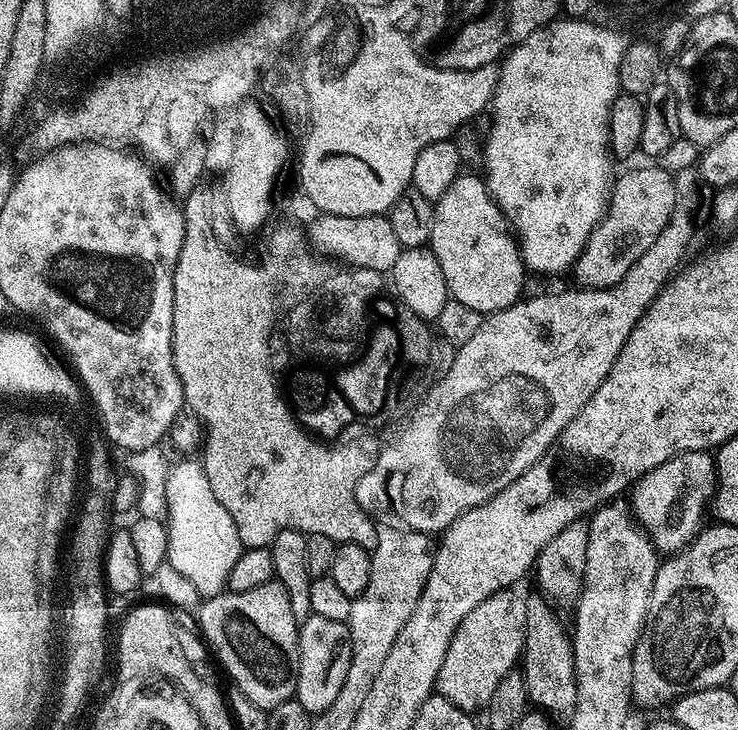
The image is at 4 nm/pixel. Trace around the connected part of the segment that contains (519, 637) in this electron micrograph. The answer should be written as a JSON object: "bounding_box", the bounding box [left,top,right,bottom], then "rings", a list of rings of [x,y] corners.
{"bounding_box":[435,590,526,714],"rings":[[[516,590],[499,592],[482,602],[482,606],[474,606],[474,610],[470,610],[470,614],[462,618],[450,642],[450,650],[446,650],[446,658],[442,658],[442,670],[438,670],[435,691],[469,714],[475,713],[475,708],[483,709],[490,702],[490,694],[494,694],[498,682],[502,682],[502,674],[517,667],[524,650],[525,626],[526,600],[523,595],[520,597]]]}

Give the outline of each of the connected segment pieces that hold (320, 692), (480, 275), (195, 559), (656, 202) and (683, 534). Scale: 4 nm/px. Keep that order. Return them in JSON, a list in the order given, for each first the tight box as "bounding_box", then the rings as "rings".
[{"bounding_box":[294,615,352,713],"rings":[[[313,615],[303,620],[298,638],[298,686],[294,699],[310,713],[325,712],[334,698],[338,698],[342,682],[346,682],[346,670],[350,670],[351,657],[352,639],[347,623]]]},{"bounding_box":[430,176,526,314],"rings":[[[457,176],[450,190],[435,201],[430,247],[446,274],[449,297],[487,314],[521,299],[526,269],[508,221],[489,194],[487,183],[477,176]]]},{"bounding_box":[167,463,242,598],"rings":[[[199,463],[176,464],[171,469],[167,498],[167,561],[194,586],[200,598],[220,595],[227,589],[230,570],[242,551],[234,518],[214,498],[214,490],[210,490],[210,482]]]},{"bounding_box":[574,166,678,288],"rings":[[[658,166],[632,168],[615,177],[612,195],[608,197],[608,211],[600,219],[600,225],[590,234],[582,254],[574,265],[576,284],[586,288],[609,288],[622,278],[626,270],[646,254],[646,250],[662,234],[662,226],[670,222],[670,214],[676,208],[678,191],[673,173]]]},{"bounding_box":[631,452,716,554],"rings":[[[683,452],[650,470],[631,489],[631,511],[660,554],[676,554],[701,531],[700,515],[716,490],[716,462],[708,452]]]}]

